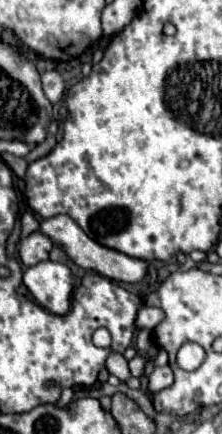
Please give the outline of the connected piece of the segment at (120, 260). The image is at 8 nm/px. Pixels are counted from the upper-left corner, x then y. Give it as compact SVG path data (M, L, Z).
M59 215L59 217L51 217L51 219L43 219L39 223L39 231L43 231L43 235L47 235L53 245L57 245L59 249L65 251L65 255L79 267L83 269L89 269L89 271L95 271L103 277L109 277L113 281L123 281L123 283L135 283L135 281L141 281L147 273L147 263L141 261L141 259L133 259L125 253L119 253L115 249L107 249L99 243L95 243L93 239L89 239L83 229L79 229L79 225L75 221L71 221L71 217L67 215Z

